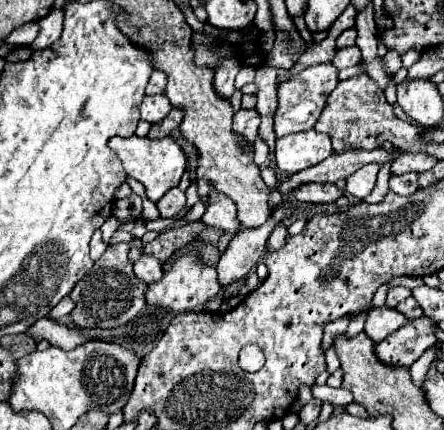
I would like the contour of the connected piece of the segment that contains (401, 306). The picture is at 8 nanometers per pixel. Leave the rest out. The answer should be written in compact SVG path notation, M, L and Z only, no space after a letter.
M408 297L408 299L404 299L402 303L398 303L398 307L396 307L402 315L406 315L408 319L414 319L414 317L422 317L422 309L420 309L420 305L416 303L416 299L414 297Z

